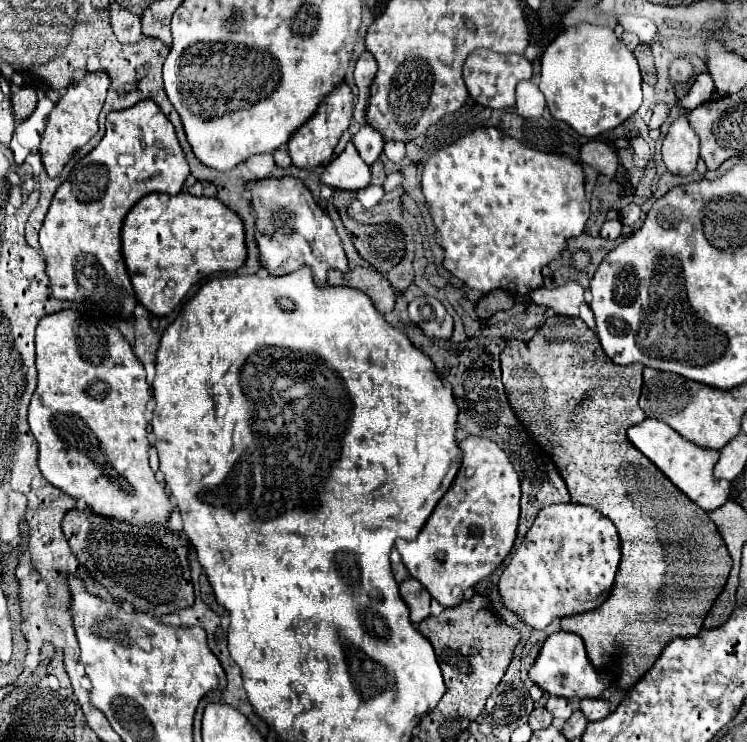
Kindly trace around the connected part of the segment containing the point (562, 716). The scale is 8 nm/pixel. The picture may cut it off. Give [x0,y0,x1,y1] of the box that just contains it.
[546,697,574,725]

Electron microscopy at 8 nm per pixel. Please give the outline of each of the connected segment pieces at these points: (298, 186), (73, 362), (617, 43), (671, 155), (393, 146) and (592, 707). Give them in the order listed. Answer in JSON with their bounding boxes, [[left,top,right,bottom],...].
[[250,177,348,285],[28,309,172,527],[540,23,642,137],[662,115,700,175],[384,141,406,163],[580,699,610,721]]

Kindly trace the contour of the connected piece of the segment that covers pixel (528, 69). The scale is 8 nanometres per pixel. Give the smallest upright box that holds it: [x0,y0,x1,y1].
[464,49,532,109]

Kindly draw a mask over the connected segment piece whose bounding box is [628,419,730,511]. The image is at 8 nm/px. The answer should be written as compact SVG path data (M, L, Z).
M644 419L642 423L634 425L628 429L628 439L630 443L642 451L684 495L688 495L696 505L700 505L704 511L718 509L720 505L726 503L730 495L730 483L720 481L712 475L712 467L718 461L718 451L716 449L704 449L688 439L680 437L672 427L666 423L660 423L658 419Z

